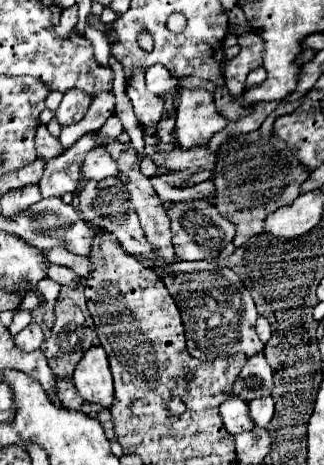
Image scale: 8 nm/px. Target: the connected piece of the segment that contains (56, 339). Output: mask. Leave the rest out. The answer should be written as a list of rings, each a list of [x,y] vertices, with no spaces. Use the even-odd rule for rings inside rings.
[[[73,303],[57,305],[55,313],[57,323],[51,331],[51,337],[45,343],[45,355],[51,371],[59,379],[69,379],[73,377],[73,371],[81,357],[93,345],[93,329],[87,327],[81,309]],[[59,307],[71,309],[71,313],[61,311]]]

